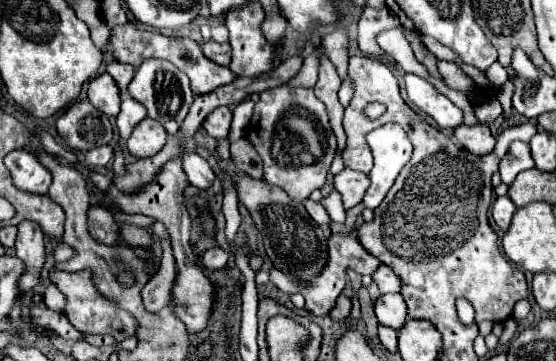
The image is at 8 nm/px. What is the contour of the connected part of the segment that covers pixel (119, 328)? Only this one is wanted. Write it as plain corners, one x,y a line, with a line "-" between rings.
81,270
81,272
49,272
51,282
67,296
67,306
65,306
65,316
67,320
83,334
111,334
117,342
123,342
125,338
135,336
135,328
139,328
135,316
131,316
129,312
123,312
121,308
115,308
115,304
111,304
111,300
107,300
107,296
103,296
101,292
97,292
93,280
91,280
91,272

